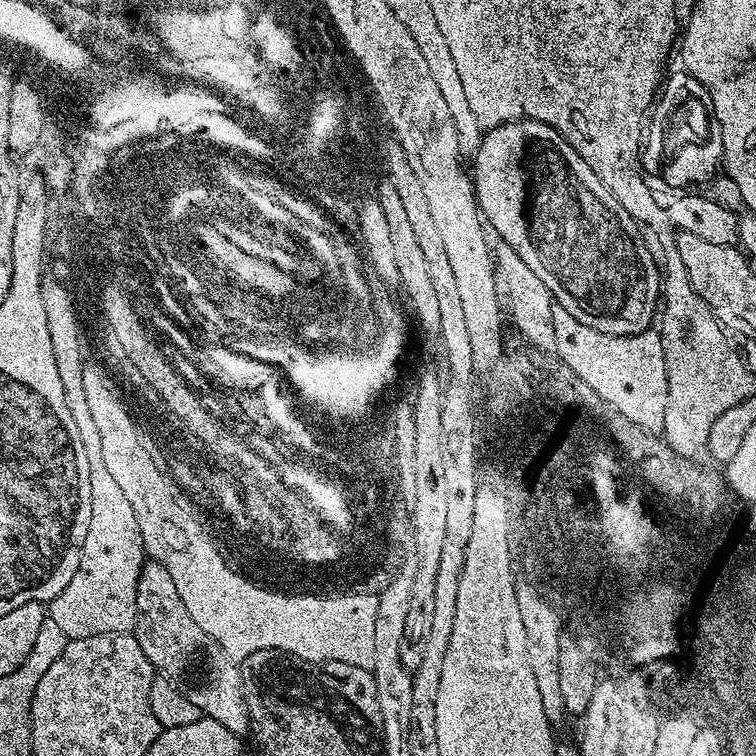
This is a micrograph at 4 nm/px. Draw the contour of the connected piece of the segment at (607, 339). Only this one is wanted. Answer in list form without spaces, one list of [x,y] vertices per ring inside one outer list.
[[[553,303],[555,355],[568,360],[572,372],[580,372],[591,390],[607,401],[615,415],[657,433],[665,417],[667,376],[659,331],[637,331],[634,336],[611,336],[582,326],[562,305]]]

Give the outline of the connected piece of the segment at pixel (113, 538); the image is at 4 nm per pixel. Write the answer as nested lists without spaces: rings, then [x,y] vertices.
[[[67,357],[57,362],[66,407],[70,414],[74,414],[74,426],[78,426],[78,438],[86,450],[86,463],[90,469],[90,530],[86,530],[86,542],[82,542],[82,554],[74,578],[70,578],[62,594],[47,605],[47,615],[69,640],[90,638],[94,634],[132,632],[136,626],[136,587],[140,570],[146,563],[144,539],[130,501],[106,467],[102,437],[98,435],[94,418],[90,418],[90,406],[83,390],[83,367]]]

